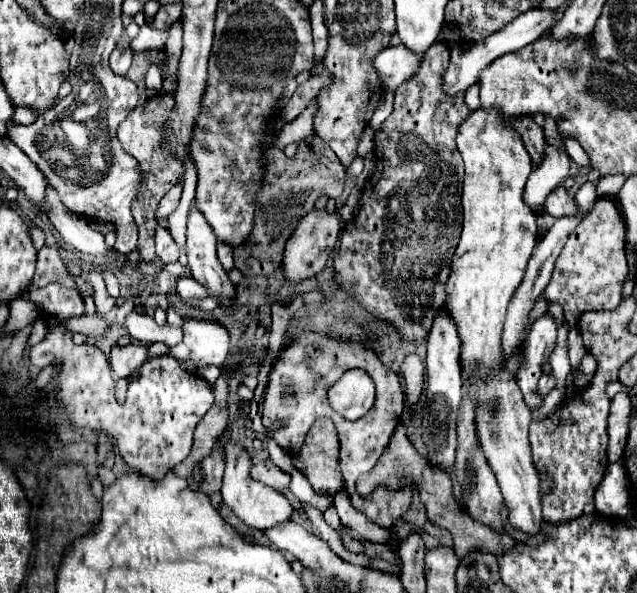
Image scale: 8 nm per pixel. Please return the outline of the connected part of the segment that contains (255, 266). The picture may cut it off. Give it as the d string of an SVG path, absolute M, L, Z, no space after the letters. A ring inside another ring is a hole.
M315 133L299 143L299 153L295 157L285 159L285 167L281 169L281 173L275 171L277 169L271 169L269 165L269 187L259 193L253 237L249 237L249 241L241 245L241 249L233 249L235 267L245 277L271 277L281 267L285 243L293 235L299 219L315 205L315 197L321 193L339 197L345 185L345 167Z

